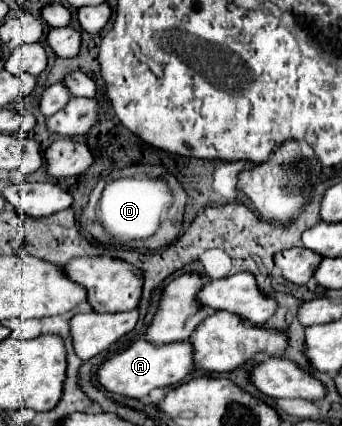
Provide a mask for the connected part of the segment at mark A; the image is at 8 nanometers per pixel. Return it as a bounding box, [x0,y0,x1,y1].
[98,339,194,399]

